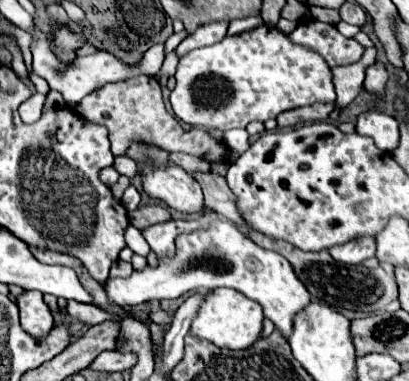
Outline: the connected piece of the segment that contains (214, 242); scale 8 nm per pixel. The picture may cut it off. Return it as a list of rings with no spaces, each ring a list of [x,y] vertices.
[[[215,220],[207,230],[177,236],[175,256],[157,256],[155,266],[133,270],[129,278],[109,278],[103,282],[107,304],[119,308],[133,308],[151,300],[173,300],[189,290],[213,290],[219,286],[235,288],[247,298],[259,302],[265,318],[269,318],[285,338],[291,336],[293,316],[309,304],[309,292],[297,278],[293,266],[281,254],[257,246],[227,220]]]

